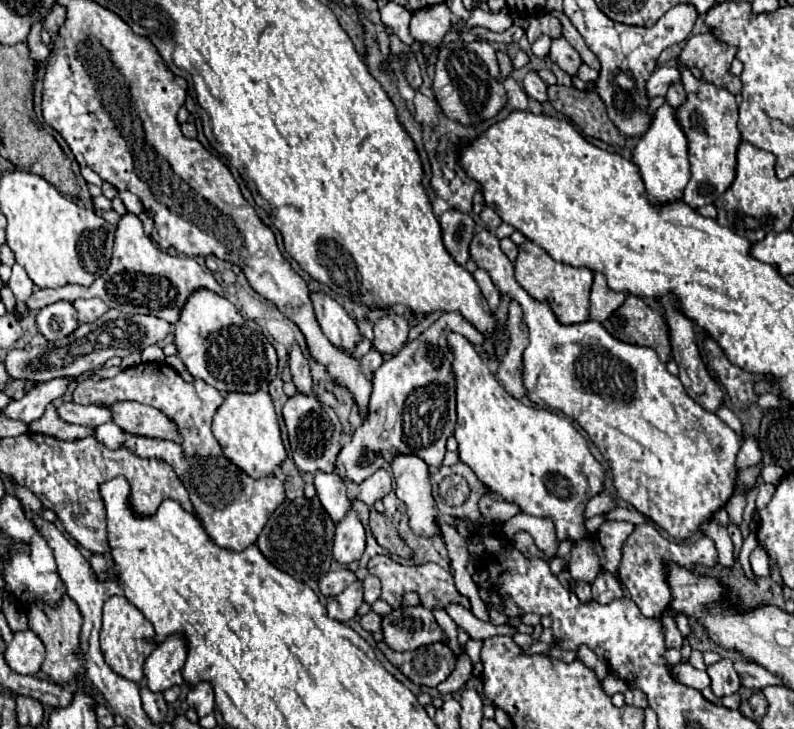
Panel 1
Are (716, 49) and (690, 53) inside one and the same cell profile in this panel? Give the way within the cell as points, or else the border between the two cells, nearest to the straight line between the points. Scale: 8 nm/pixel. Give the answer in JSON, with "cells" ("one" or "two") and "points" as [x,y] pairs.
{"cells":"one","points":[[692,55]]}

